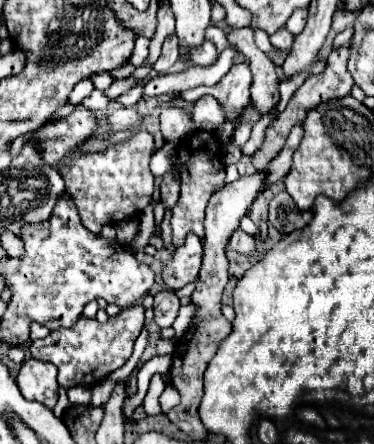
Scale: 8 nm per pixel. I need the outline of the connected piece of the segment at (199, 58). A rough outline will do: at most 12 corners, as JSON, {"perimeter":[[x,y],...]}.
{"perimeter":[[206,42],[194,48],[192,62],[210,66],[218,56],[216,46]]}

